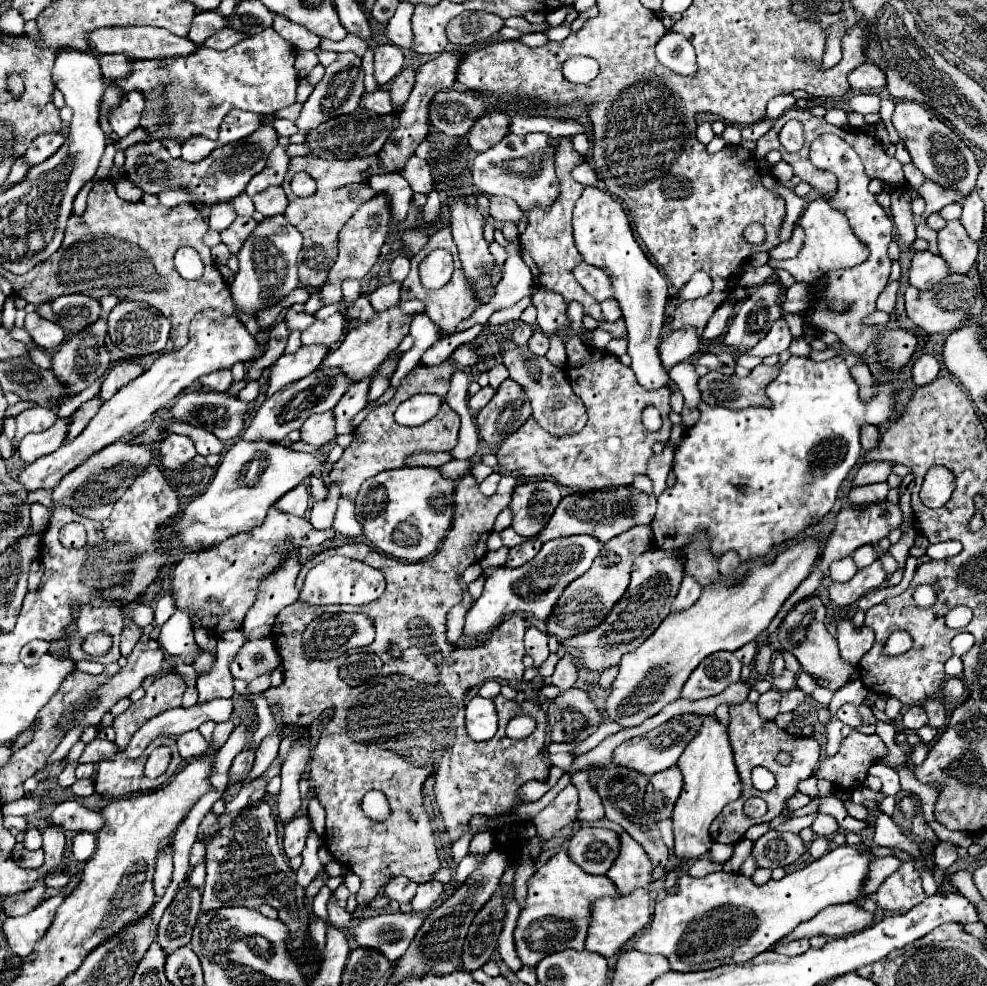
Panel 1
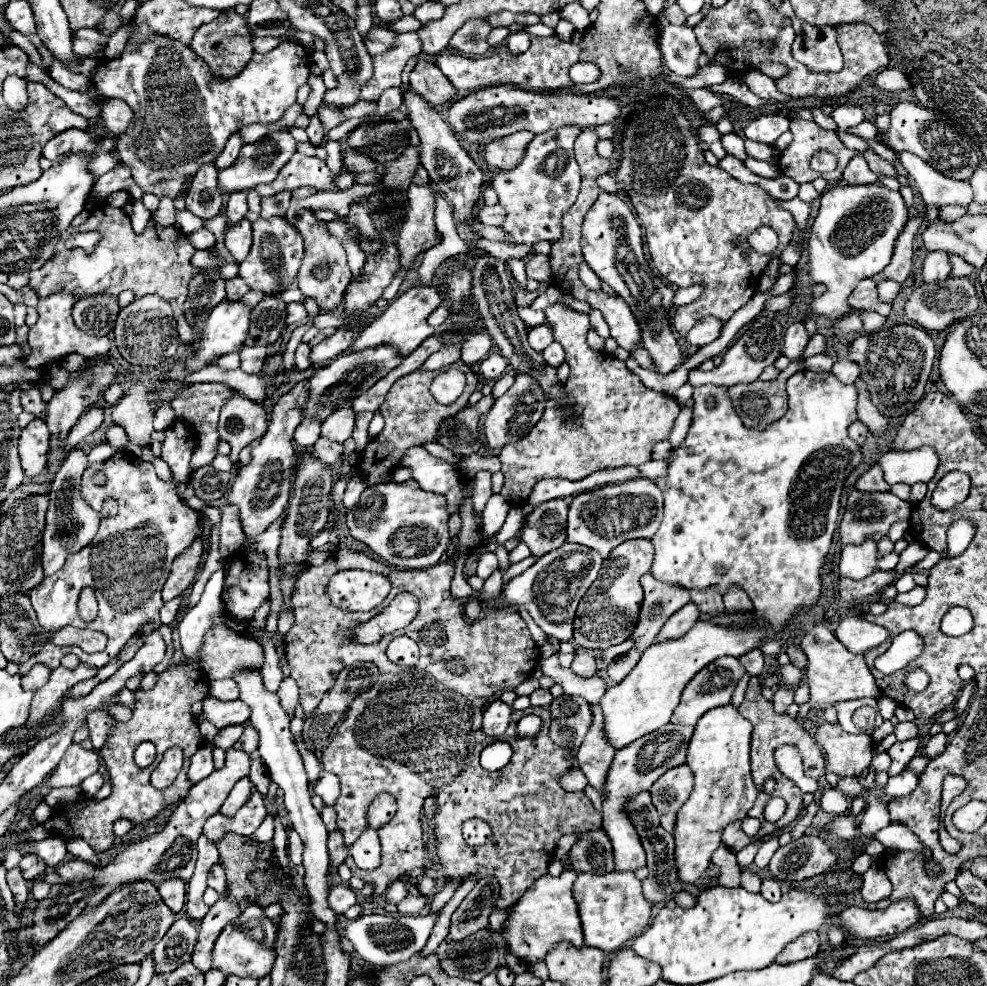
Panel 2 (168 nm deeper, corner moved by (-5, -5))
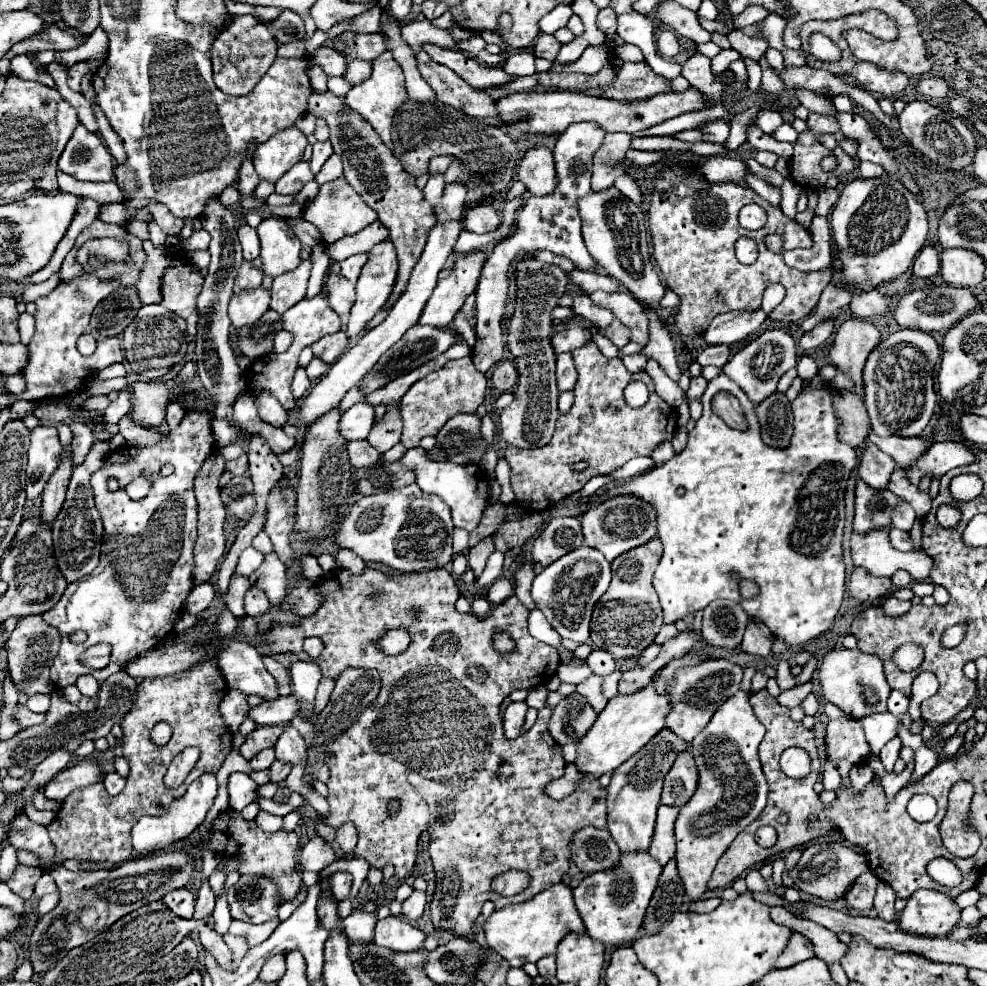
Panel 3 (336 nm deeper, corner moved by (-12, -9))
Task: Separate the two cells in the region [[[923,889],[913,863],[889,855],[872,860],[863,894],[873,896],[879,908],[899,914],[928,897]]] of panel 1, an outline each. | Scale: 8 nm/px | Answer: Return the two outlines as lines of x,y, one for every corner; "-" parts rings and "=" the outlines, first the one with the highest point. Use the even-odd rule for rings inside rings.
889,855
885,857
880,857
872,860
870,863
870,869
868,872
868,877
866,877
863,894
864,896
873,896
883,883
886,877
895,873
897,869
900,869
902,862
895,855
=
902,862
900,869
884,879
873,897
879,908
899,914
912,909
928,897
923,889
913,863

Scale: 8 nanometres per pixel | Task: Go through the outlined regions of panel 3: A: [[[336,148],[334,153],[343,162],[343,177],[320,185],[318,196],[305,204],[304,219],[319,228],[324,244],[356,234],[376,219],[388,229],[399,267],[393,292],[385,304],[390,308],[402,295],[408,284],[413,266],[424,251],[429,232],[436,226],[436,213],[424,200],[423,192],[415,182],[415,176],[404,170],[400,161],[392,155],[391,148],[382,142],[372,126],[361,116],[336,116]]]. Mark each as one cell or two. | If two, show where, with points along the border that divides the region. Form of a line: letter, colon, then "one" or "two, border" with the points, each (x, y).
A: two, border (343, 176), (347, 183), (375, 212), (377, 218)

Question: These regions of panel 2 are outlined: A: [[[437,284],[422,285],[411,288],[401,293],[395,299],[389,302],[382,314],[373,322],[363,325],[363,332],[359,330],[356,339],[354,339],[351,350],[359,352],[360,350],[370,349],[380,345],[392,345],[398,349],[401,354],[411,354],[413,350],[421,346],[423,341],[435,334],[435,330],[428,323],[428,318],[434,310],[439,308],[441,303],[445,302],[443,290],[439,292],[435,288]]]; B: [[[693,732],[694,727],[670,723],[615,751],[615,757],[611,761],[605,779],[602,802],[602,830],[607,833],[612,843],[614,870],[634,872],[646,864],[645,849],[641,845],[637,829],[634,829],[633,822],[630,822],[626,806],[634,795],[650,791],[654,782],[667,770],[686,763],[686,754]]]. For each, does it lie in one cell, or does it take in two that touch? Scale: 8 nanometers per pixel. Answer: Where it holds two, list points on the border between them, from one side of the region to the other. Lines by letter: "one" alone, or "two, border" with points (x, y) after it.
A: one
B: one

